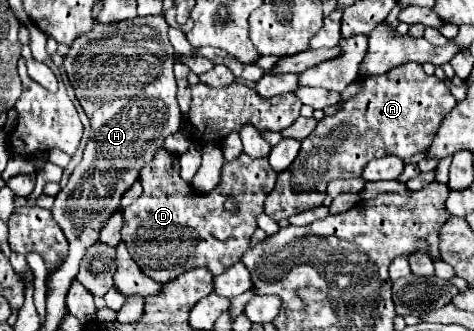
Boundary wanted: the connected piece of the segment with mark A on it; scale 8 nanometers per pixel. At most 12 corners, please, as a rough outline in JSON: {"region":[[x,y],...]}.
{"region":[[405,63],[317,121],[265,213],[287,219],[383,155],[429,149],[455,105]]}

